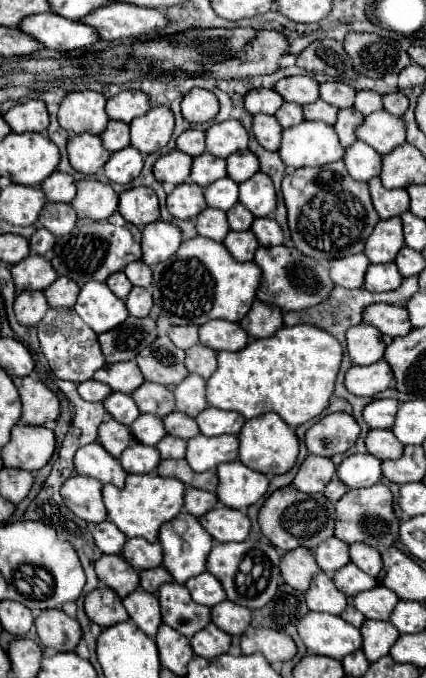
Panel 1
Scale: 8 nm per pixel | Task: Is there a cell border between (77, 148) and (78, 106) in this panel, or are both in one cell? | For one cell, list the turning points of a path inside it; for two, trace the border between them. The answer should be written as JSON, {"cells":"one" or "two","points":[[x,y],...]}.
{"cells":"two","points":[[70,135],[81,134],[84,132],[95,135],[101,135]]}

